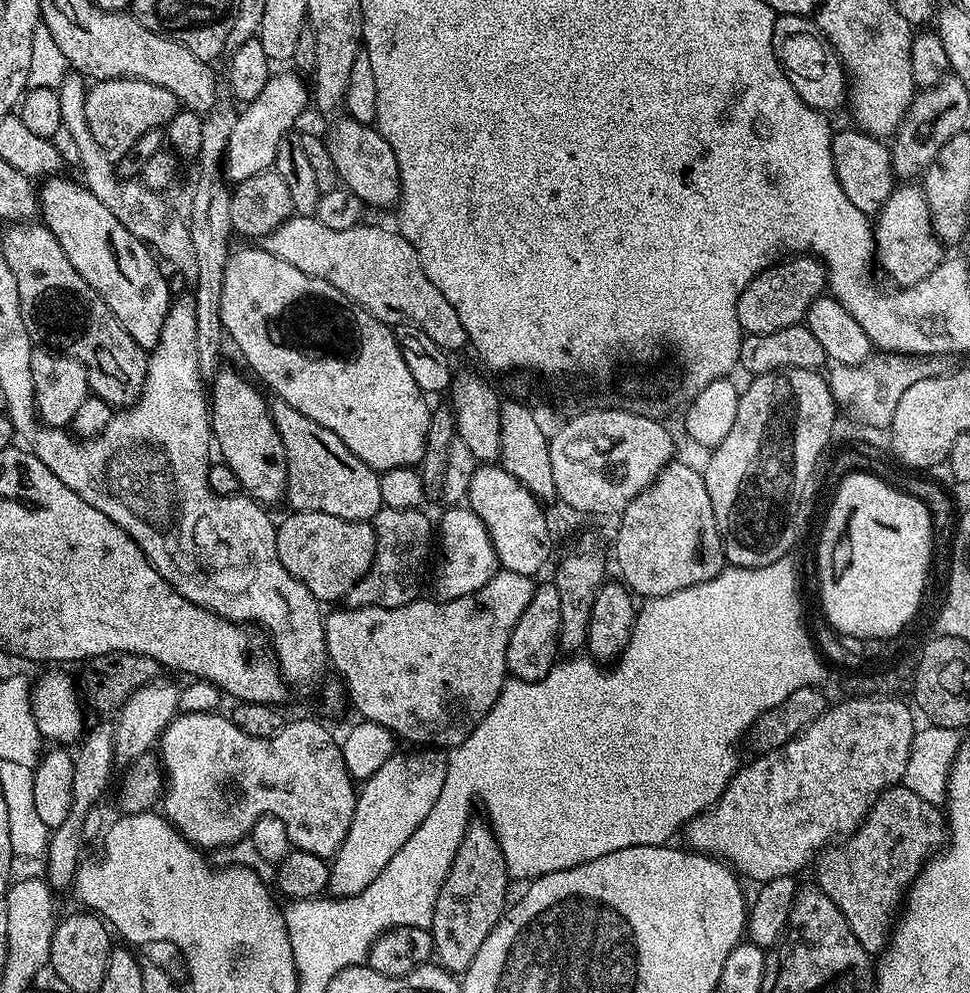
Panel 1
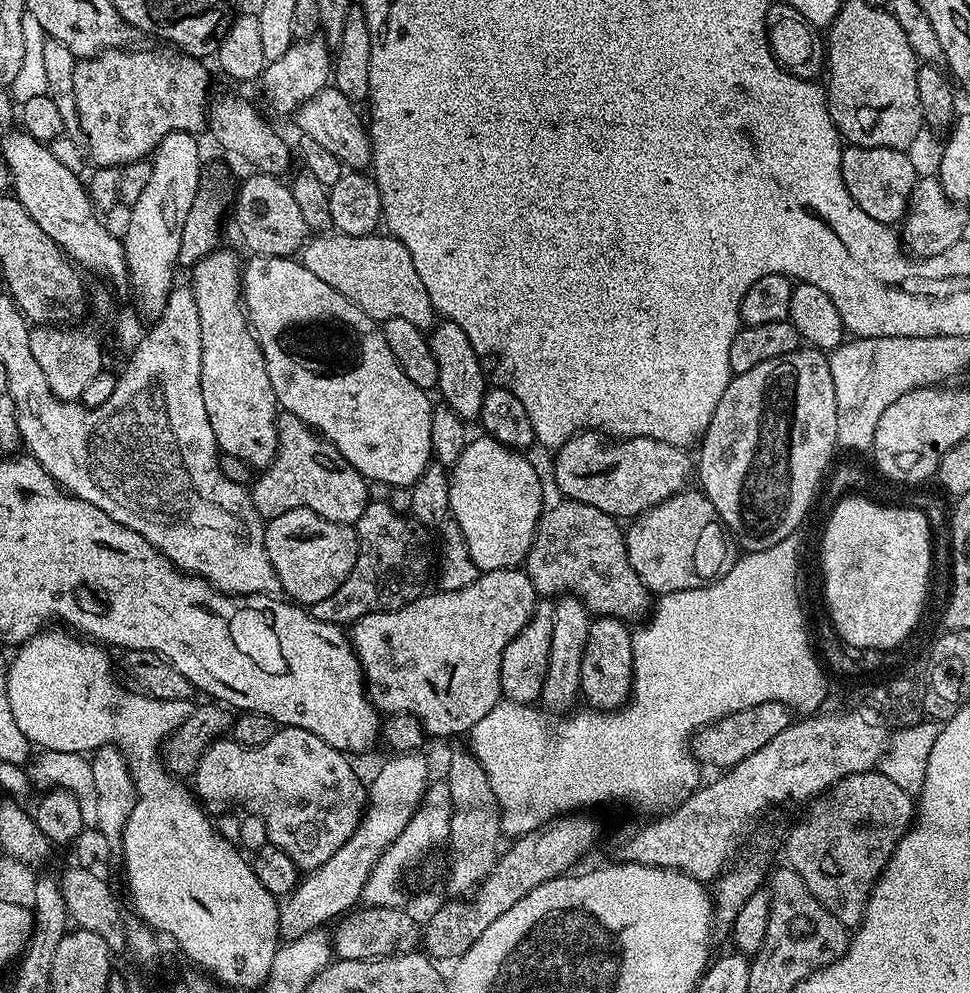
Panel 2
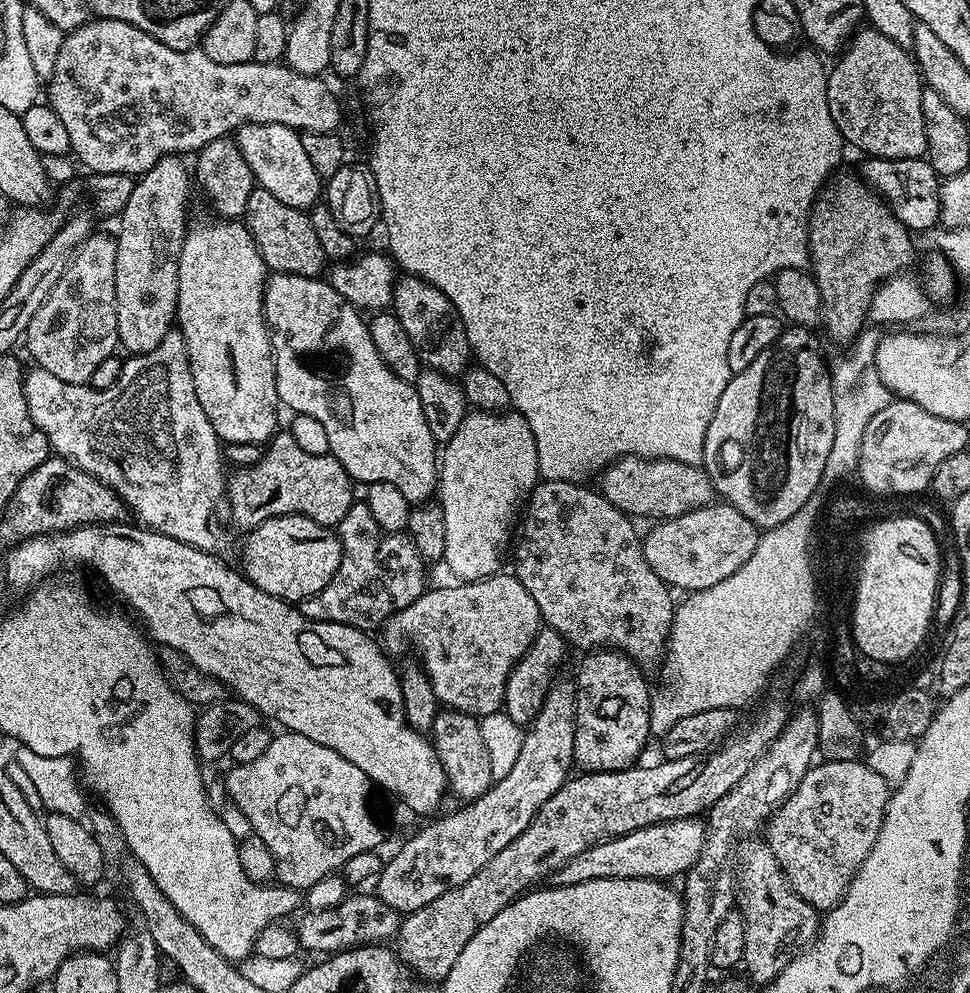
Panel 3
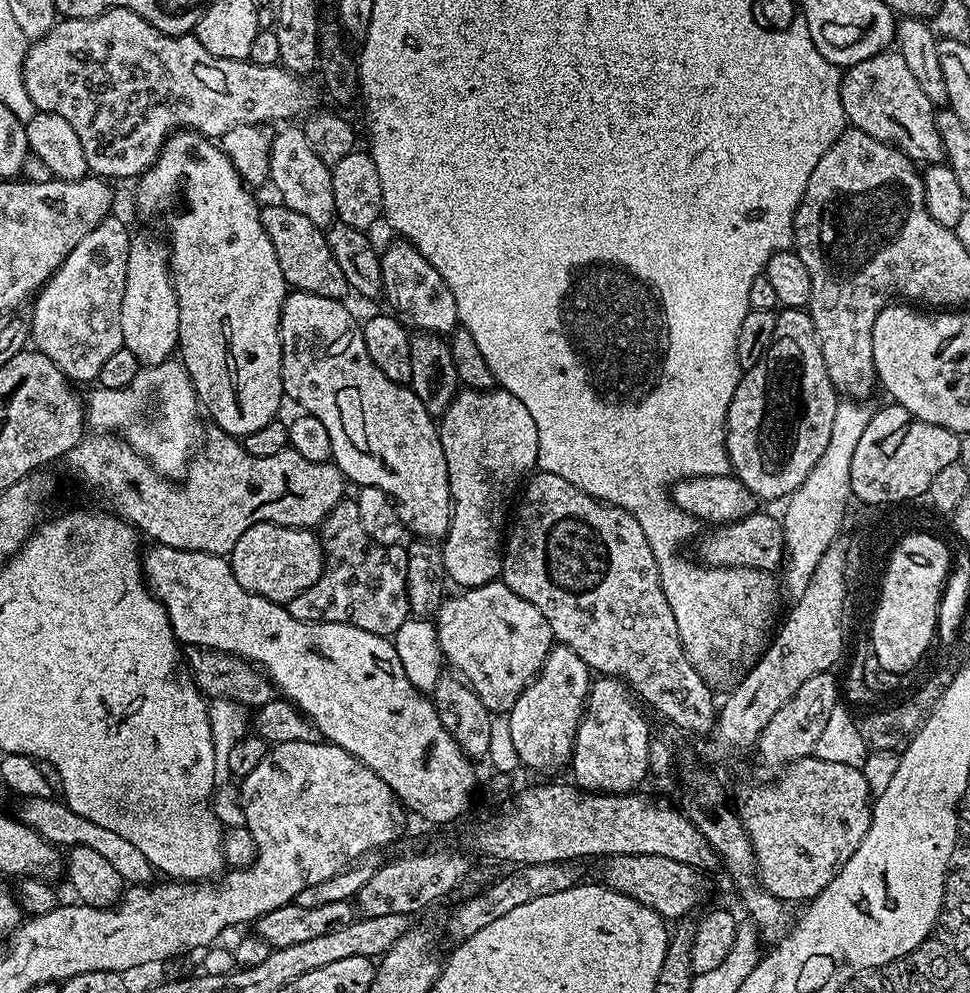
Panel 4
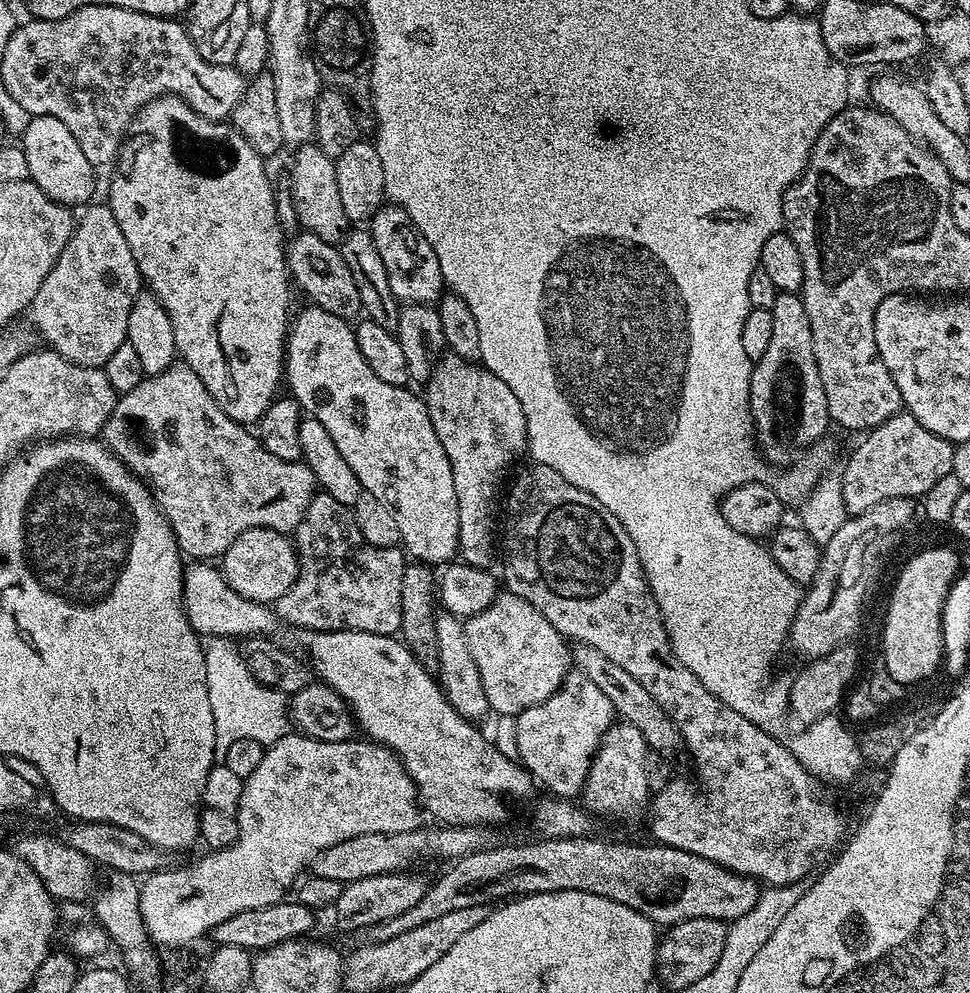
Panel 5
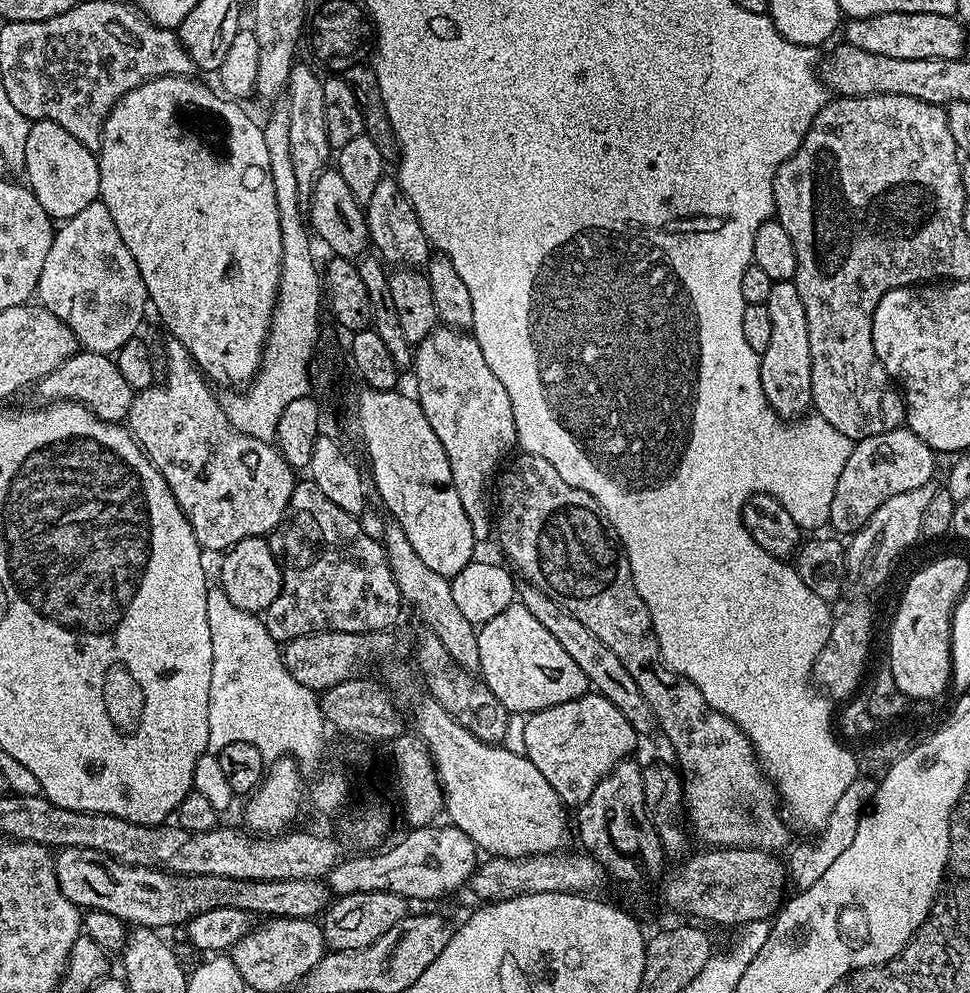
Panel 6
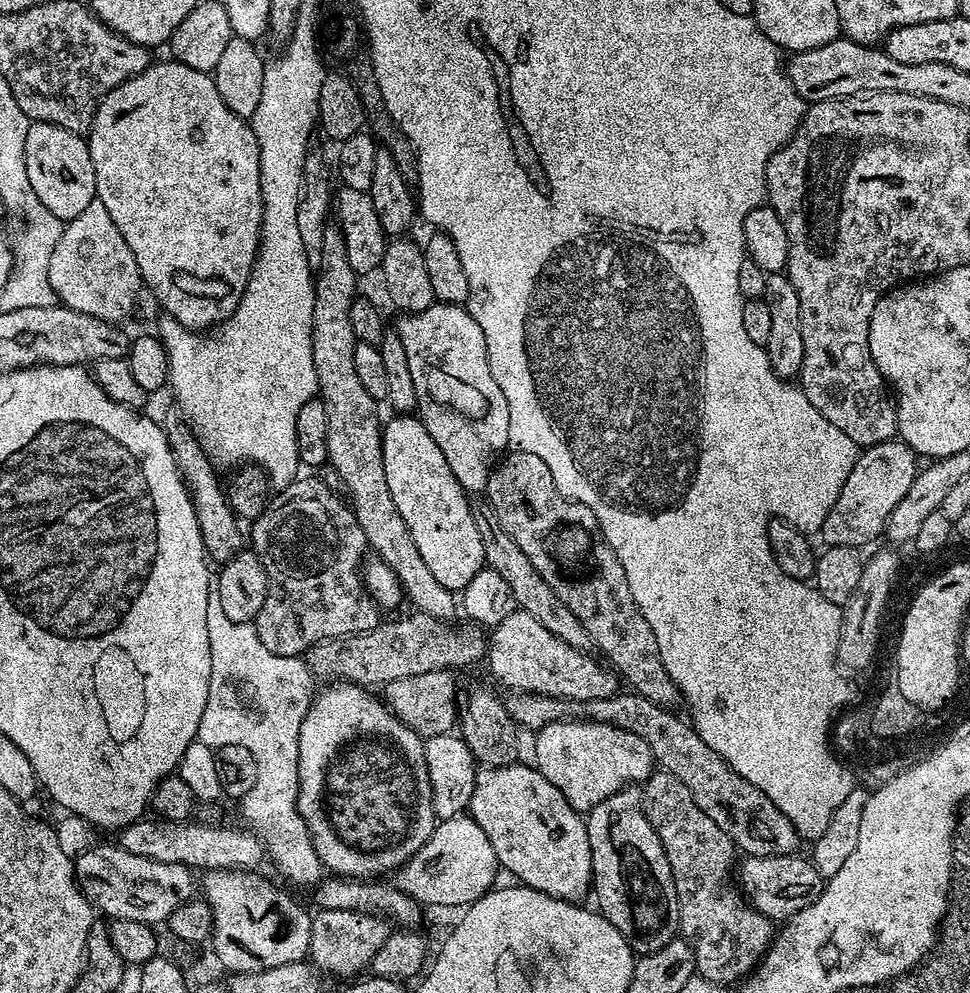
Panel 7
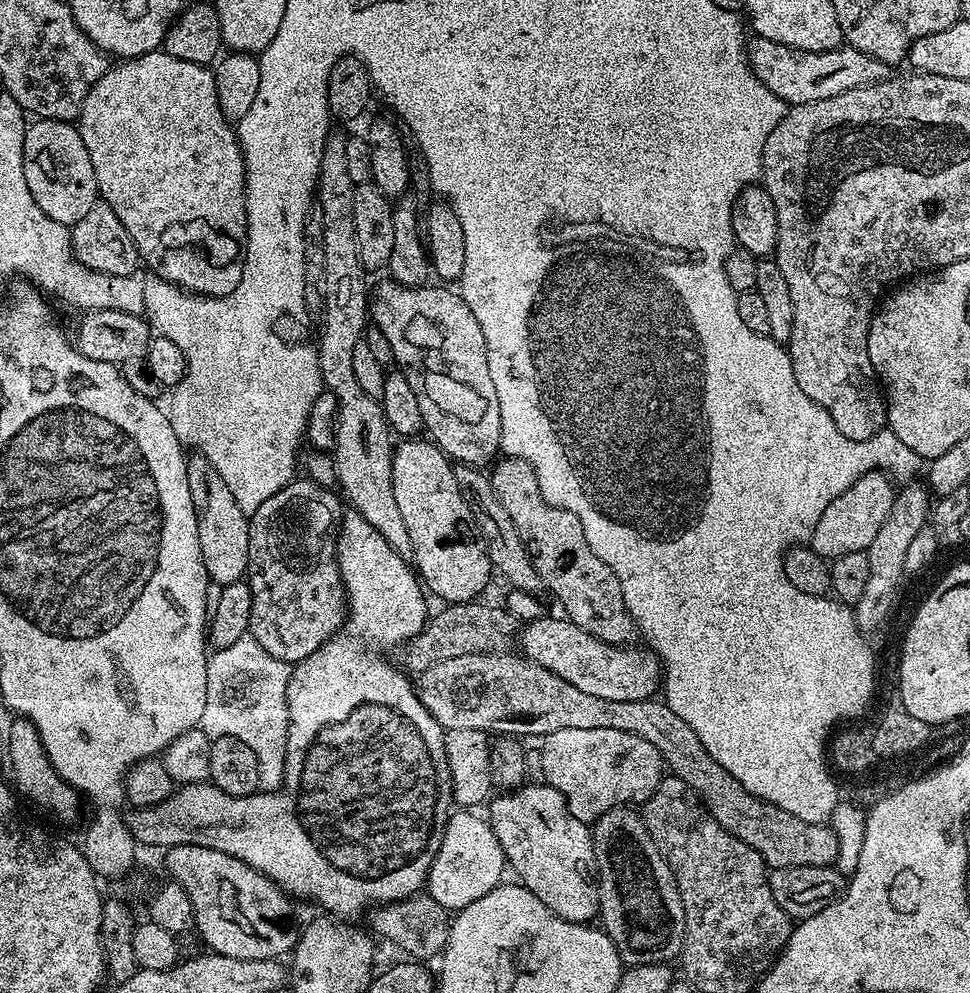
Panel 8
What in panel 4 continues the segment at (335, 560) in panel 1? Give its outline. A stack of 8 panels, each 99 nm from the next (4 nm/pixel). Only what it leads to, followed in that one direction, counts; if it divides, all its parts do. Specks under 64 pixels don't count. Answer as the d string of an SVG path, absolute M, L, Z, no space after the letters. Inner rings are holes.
M255 524L238 538L234 550L230 554L232 573L238 582L246 590L258 594L262 598L272 600L276 604L287 605L289 600L298 598L324 573L325 554L320 545L319 535L307 528L287 528L281 524Z

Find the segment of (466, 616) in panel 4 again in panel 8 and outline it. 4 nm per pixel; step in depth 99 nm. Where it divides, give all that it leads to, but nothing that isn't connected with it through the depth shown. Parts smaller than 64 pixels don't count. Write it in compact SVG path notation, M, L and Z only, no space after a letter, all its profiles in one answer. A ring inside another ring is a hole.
M547 614L523 625L518 644L524 647L521 648L523 655L529 660L558 674L558 678L570 682L570 686L578 686L584 694L610 698L610 702L651 700L661 691L662 665L655 652L644 646L607 644L582 630L574 621L557 616Z

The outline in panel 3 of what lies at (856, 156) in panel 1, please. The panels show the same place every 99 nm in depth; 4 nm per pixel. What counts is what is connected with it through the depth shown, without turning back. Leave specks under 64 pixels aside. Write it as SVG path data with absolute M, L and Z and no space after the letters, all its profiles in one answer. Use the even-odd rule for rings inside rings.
M873 156L865 159L862 179L869 188L875 190L880 199L887 202L892 213L913 233L919 234L927 228L940 224L941 177L936 175L931 164L924 158L902 158L887 160Z

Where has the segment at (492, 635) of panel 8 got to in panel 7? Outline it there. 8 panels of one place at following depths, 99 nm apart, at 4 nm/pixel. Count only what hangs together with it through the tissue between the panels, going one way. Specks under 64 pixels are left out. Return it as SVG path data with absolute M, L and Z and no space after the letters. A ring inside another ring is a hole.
M413 611L412 616L401 620L382 622L378 627L365 632L355 632L353 636L339 636L333 640L323 640L309 648L306 661L313 677L325 676L328 682L351 682L361 686L383 686L398 678L410 678L410 674L426 674L439 668L457 670L472 664L475 660L483 661L486 656L486 632L483 627L472 622L463 622L457 628L446 620L439 620L425 612Z

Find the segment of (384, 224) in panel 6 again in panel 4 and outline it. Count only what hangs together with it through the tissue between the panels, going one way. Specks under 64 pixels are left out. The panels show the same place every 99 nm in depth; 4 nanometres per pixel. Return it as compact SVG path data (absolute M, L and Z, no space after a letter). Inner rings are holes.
M396 238L393 239L393 241L393 244L390 245L388 249L383 249L383 251L380 252L382 282L384 283L382 296L383 299L388 299L389 306L393 308L389 309L395 313L404 325L409 329L415 330L417 333L451 333L458 324L458 306L454 306L454 294L450 294L450 286L446 286L442 274L438 274L438 270L434 270L434 266L430 266L430 262L426 262L426 258L422 258L422 254L413 244L409 244L408 241L403 238Z

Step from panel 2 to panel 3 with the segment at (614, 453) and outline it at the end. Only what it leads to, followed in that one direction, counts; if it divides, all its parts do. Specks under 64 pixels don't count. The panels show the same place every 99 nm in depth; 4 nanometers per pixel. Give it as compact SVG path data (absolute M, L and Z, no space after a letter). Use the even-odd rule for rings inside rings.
M621 456L599 473L598 491L618 510L627 512L629 517L649 516L649 521L659 522L670 516L681 516L713 503L714 489L703 467L677 460L650 460L647 456Z

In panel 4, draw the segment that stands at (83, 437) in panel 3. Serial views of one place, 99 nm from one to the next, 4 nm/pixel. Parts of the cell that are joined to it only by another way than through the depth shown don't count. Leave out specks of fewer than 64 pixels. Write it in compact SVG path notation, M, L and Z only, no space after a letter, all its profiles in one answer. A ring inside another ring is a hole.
M173 358L162 362L161 364L149 364L141 367L139 374L134 378L134 382L130 382L121 388L102 388L99 386L93 387L94 390L89 394L88 400L86 396L86 424L89 429L95 430L100 434L119 434L124 443L130 445L140 456L143 456L161 476L165 478L180 478L183 477L189 460L192 459L194 453L197 451L198 445L202 440L202 428L200 432L200 424L196 421L196 408L198 412L198 401L196 399L196 391L192 385L192 379L187 369L184 368L183 363L179 359Z

